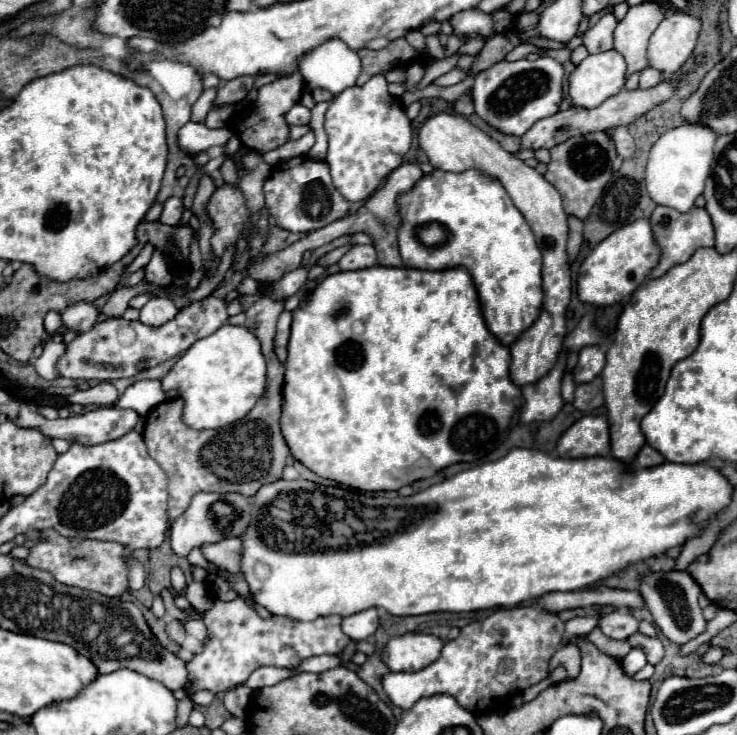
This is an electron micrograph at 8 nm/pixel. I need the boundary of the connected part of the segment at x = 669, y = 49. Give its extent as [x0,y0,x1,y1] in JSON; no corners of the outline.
[649,11,701,75]

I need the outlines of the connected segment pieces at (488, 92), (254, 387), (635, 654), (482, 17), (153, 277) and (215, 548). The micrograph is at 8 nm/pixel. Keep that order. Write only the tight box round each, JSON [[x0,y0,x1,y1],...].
[[471,57,565,135],[163,325,265,429],[621,647,647,673],[449,9,495,37],[145,250,173,287],[201,537,243,573]]

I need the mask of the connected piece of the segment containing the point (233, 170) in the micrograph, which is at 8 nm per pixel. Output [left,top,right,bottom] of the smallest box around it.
[221,156,239,187]

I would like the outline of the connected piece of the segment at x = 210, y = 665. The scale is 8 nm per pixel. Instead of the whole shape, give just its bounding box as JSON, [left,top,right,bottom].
[187,597,349,695]

